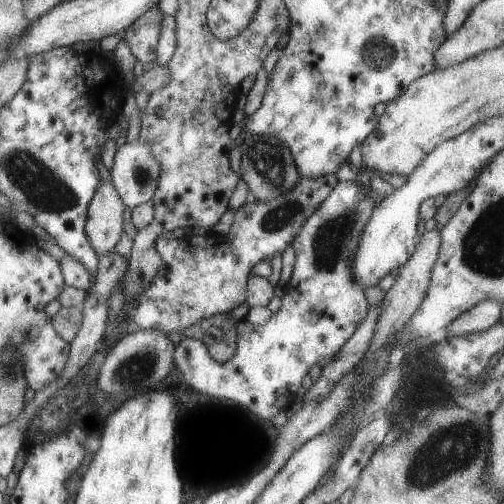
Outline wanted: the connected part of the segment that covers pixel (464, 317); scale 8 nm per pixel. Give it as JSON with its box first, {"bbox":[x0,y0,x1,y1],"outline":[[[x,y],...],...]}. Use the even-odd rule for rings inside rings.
{"bbox":[446,300,503,334],"outline":[[[481,300],[477,302],[472,308],[457,316],[454,320],[449,322],[446,326],[447,334],[469,334],[469,332],[478,332],[489,328],[491,324],[495,324],[500,320],[501,310],[503,306],[497,300]]]}

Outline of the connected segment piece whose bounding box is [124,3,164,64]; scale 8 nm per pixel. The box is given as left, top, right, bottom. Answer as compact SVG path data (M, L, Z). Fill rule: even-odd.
M156 3L124 29L129 51L141 64L153 63L155 60L155 46L157 46L159 24L163 16Z

